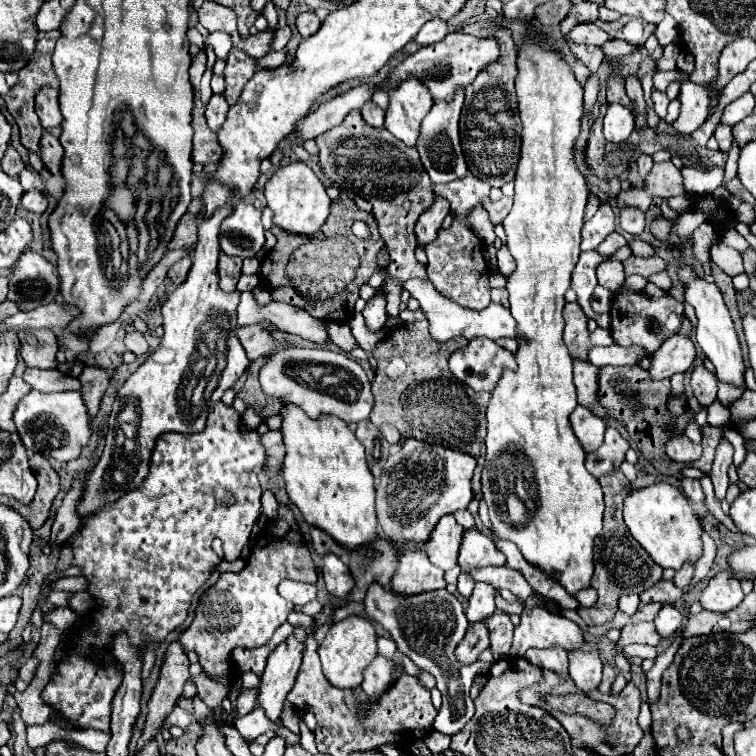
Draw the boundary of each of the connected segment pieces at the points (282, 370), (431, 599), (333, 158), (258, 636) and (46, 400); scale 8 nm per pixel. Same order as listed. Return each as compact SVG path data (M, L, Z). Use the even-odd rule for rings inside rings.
M289 348L277 352L261 368L259 382L269 396L297 404L309 418L333 414L351 424L369 420L373 410L371 384L363 366L345 354L331 352L329 348Z
M371 584L365 598L365 608L367 614L391 634L399 652L409 656L421 670L427 670L429 674L435 676L437 688L443 694L443 704L435 718L433 730L449 736L459 732L475 712L473 700L469 698L469 688L473 684L473 678L479 670L487 673L493 664L487 665L475 661L473 664L463 665L457 662L455 648L463 640L465 630L469 626L457 596L449 594L447 590L423 592L421 596L393 596L391 588L381 588L379 584Z
M349 112L339 126L331 128L327 134L317 136L315 142L319 146L319 164L321 164L321 170L323 170L325 178L329 182L333 182L337 188L353 190L357 196L367 198L373 204L373 214L375 214L375 218L379 222L379 232L383 236L385 244L389 246L389 254L391 254L391 262L387 266L387 276L389 278L383 282L383 292L385 292L385 300L387 300L387 312L391 314L389 304L391 302L399 302L401 290L403 290L403 282L409 280L409 278L427 278L425 266L419 264L417 258L415 258L415 246L417 246L415 222L425 212L425 208L429 208L429 204L433 204L433 200L435 200L435 194L431 190L429 174L425 172L425 168L423 168L415 148L409 148L407 144L401 144L401 140L397 140L385 128L373 128L373 126L365 124L361 120L359 112Z
M279 504L279 518L269 520L261 530L251 554L241 572L223 572L215 586L211 586L199 600L195 618L187 630L181 632L179 642L189 652L197 652L199 664L207 674L213 676L235 676L236 667L231 662L231 650L237 646L257 648L263 646L273 632L285 624L287 616L293 612L293 604L277 594L281 580L293 578L315 584L318 576L307 542L303 540L301 528L289 510L289 506Z
M31 390L15 410L15 426L21 436L25 448L33 448L35 452L45 452L47 458L59 462L77 460L81 450L91 440L91 418L85 408L81 392L57 392L57 394L41 394Z

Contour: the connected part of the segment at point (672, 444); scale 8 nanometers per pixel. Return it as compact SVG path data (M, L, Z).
M685 432L669 438L667 446L665 446L665 452L671 460L675 462L683 462L683 464L689 464L689 462L695 462L697 456L699 456L699 444L693 444Z

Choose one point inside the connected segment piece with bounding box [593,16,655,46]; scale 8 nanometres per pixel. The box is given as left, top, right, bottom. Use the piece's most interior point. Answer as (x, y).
(633, 30)

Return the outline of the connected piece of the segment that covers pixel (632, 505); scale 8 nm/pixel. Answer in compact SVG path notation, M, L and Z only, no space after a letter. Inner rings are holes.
M655 482L647 488L631 490L623 504L623 520L633 538L647 550L647 554L661 566L679 570L685 562L697 562L703 552L701 516L695 514L691 502L679 488L667 482Z

